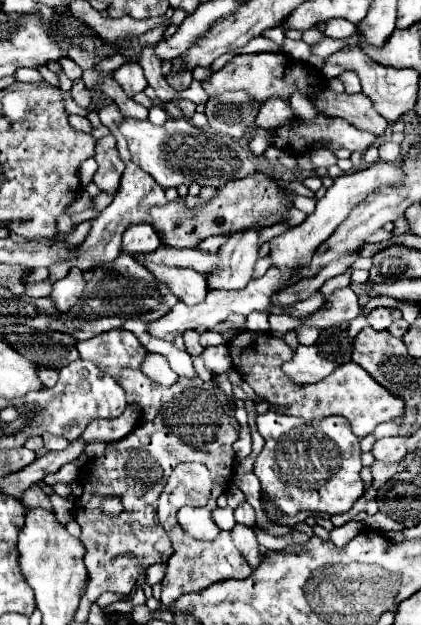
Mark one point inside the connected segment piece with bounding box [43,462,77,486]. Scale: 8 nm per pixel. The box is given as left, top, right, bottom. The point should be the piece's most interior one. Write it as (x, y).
(67, 473)

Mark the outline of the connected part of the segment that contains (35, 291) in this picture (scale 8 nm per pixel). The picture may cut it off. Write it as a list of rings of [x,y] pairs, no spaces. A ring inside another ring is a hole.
[[[49,280],[35,282],[35,284],[25,284],[25,294],[31,296],[31,298],[41,298],[41,296],[49,296],[51,288],[53,288],[53,284]]]

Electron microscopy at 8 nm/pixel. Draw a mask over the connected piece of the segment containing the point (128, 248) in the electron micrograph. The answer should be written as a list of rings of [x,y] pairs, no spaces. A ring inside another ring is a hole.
[[[131,224],[123,232],[123,252],[147,254],[159,248],[159,238],[149,224]]]

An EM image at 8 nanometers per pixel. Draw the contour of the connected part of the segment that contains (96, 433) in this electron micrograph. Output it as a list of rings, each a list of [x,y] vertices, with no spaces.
[[[127,406],[125,412],[115,418],[115,420],[95,420],[89,424],[89,428],[83,432],[81,440],[85,440],[87,444],[91,442],[115,442],[121,440],[123,436],[127,436],[139,422],[139,412],[135,406]]]

